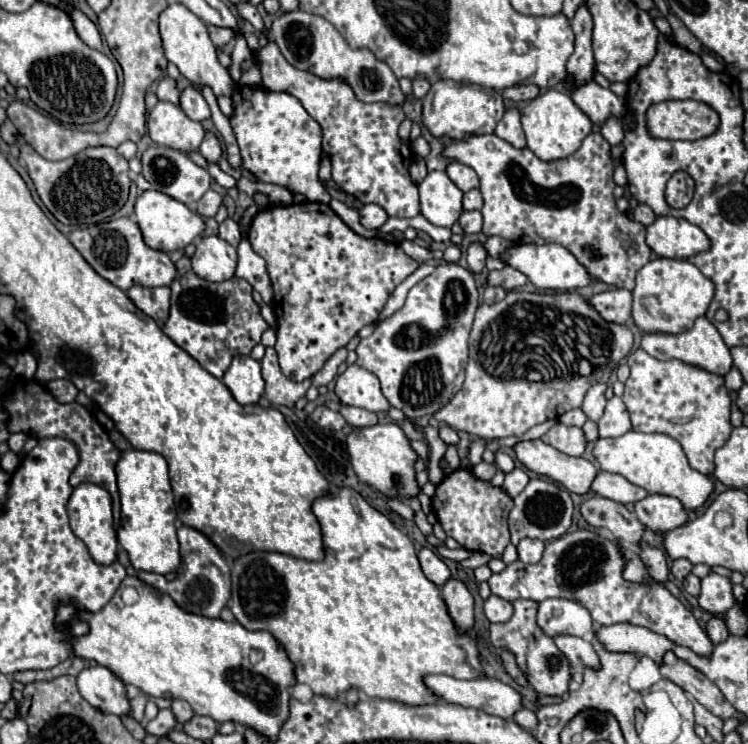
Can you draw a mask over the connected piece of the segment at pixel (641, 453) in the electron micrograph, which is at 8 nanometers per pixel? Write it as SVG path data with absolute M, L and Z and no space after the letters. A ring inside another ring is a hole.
M627 432L619 438L599 438L593 450L599 468L625 476L635 486L645 488L651 494L665 494L677 498L687 512L693 512L705 504L713 492L713 482L709 476L693 470L683 454L681 444L667 434L641 434Z

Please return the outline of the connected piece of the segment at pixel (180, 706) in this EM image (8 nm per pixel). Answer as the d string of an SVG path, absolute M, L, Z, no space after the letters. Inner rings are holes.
M175 700L171 710L173 710L173 714L175 714L175 718L177 718L177 722L179 722L179 724L185 724L185 722L195 714L195 712L193 712L193 708L191 708L185 700Z

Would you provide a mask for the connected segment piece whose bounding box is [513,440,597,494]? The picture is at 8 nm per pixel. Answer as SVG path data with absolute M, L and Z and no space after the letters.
M523 440L513 446L517 460L535 474L549 476L555 482L561 482L569 492L585 494L589 492L591 480L595 478L597 468L585 458L567 456L543 440Z

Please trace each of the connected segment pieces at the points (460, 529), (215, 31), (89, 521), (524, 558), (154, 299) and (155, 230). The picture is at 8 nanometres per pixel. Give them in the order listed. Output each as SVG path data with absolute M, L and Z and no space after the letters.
M457 468L447 474L435 488L433 512L443 526L445 534L455 538L469 552L483 552L493 558L501 558L503 550L511 542L507 516L511 510L511 496L491 482L479 480L469 468Z
M207 26L207 32L209 32L211 42L213 42L217 48L223 48L223 46L237 34L237 30L233 30L233 28L223 28L223 26Z
M79 484L67 504L67 514L71 520L71 530L77 538L81 538L91 554L91 558L97 564L113 564L117 560L119 554L119 544L117 544L117 536L115 536L115 528L113 528L113 506L111 506L111 496L105 488L97 486L97 484Z
M525 538L517 544L517 552L519 552L519 560L521 562L529 562L535 564L543 558L543 550L545 550L545 542L543 540L531 540Z
M133 286L127 290L127 296L141 312L153 318L157 326L165 324L170 309L171 290L169 287L139 288L139 286Z
M145 190L135 200L135 218L143 232L143 240L147 246L163 252L173 252L177 248L185 248L205 230L205 222L193 210L189 210L183 202L159 192L159 190Z

